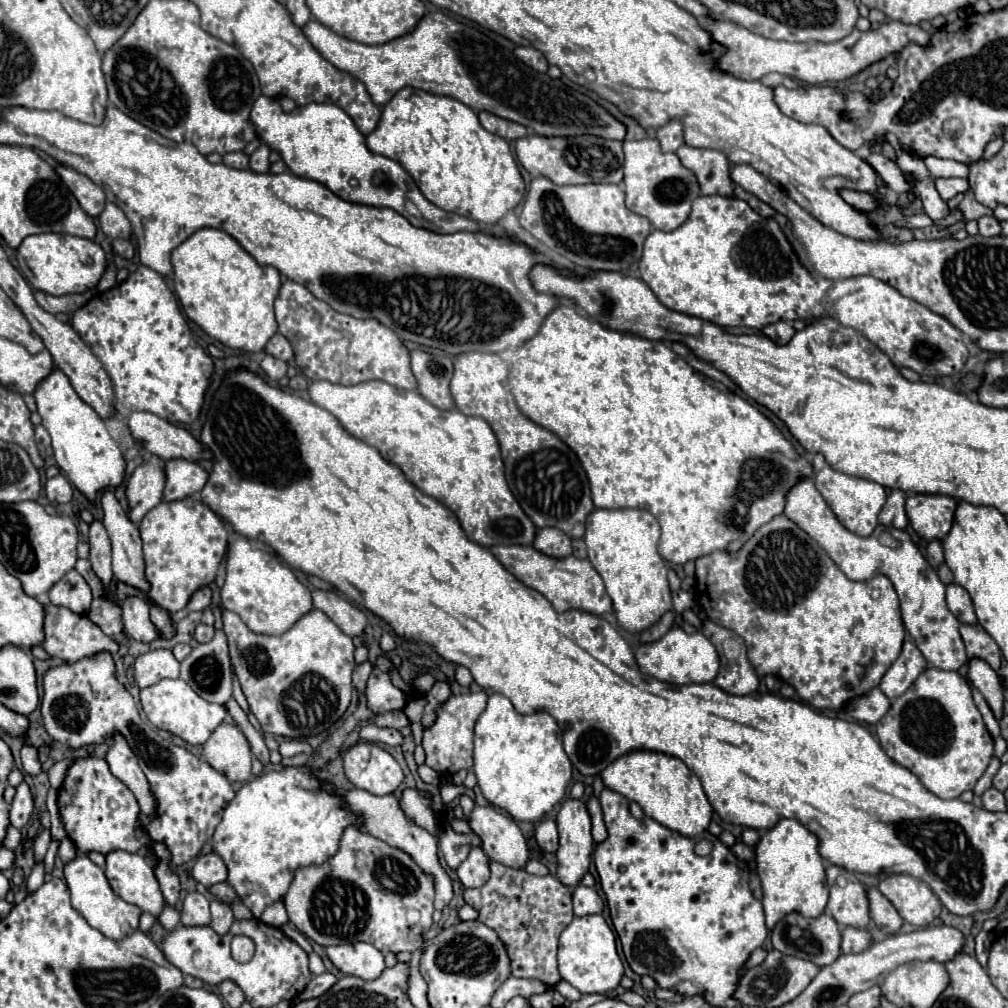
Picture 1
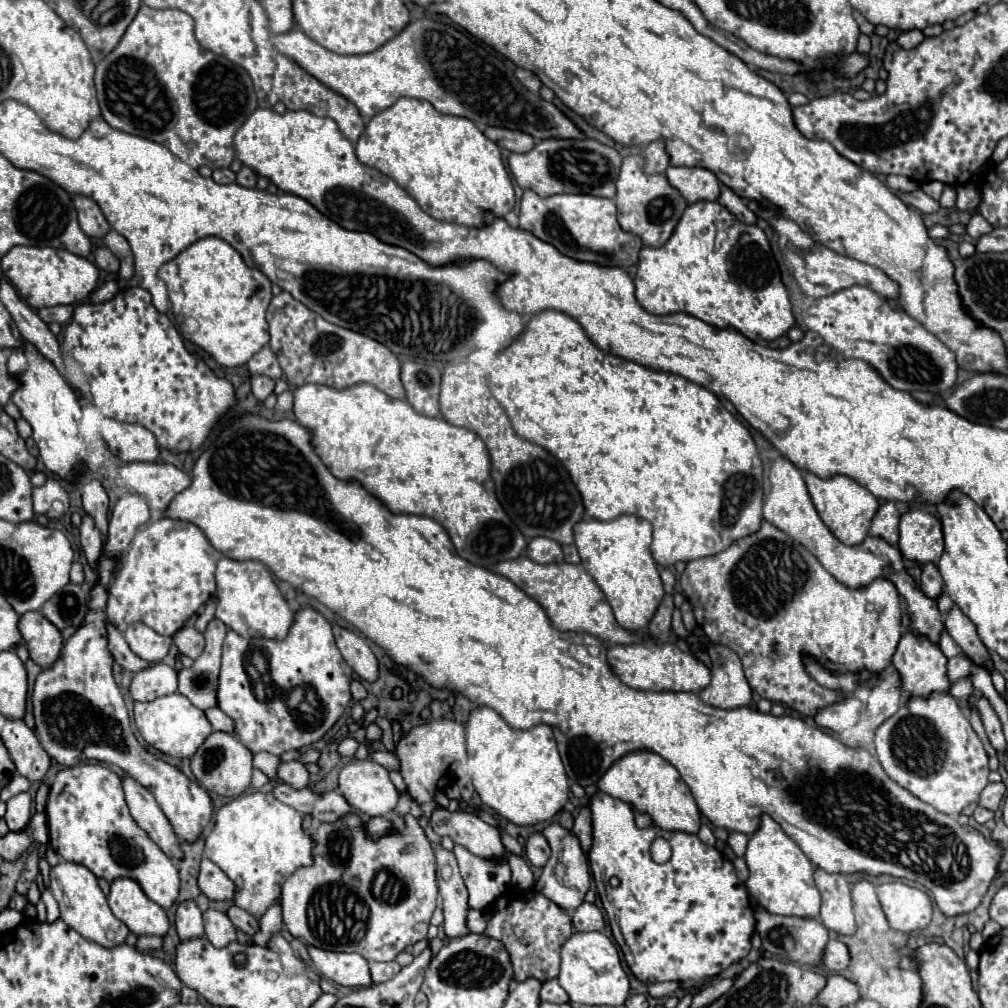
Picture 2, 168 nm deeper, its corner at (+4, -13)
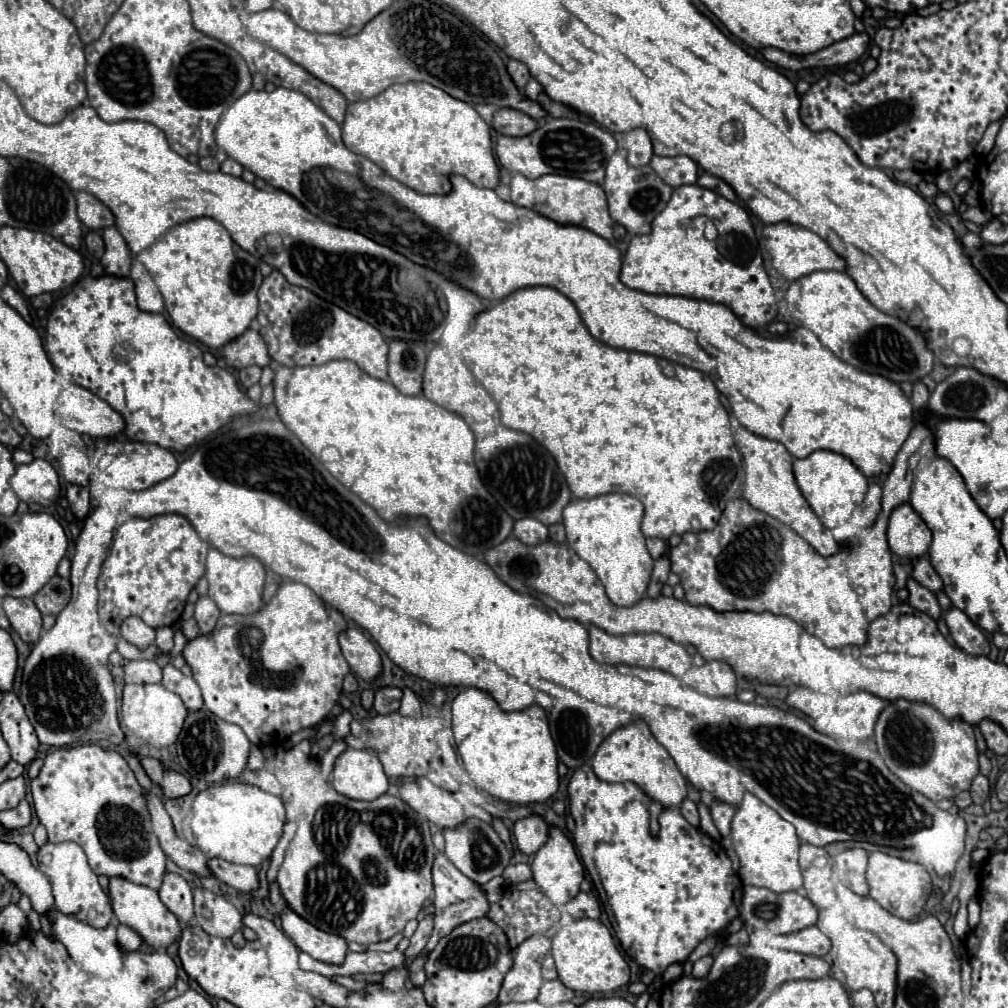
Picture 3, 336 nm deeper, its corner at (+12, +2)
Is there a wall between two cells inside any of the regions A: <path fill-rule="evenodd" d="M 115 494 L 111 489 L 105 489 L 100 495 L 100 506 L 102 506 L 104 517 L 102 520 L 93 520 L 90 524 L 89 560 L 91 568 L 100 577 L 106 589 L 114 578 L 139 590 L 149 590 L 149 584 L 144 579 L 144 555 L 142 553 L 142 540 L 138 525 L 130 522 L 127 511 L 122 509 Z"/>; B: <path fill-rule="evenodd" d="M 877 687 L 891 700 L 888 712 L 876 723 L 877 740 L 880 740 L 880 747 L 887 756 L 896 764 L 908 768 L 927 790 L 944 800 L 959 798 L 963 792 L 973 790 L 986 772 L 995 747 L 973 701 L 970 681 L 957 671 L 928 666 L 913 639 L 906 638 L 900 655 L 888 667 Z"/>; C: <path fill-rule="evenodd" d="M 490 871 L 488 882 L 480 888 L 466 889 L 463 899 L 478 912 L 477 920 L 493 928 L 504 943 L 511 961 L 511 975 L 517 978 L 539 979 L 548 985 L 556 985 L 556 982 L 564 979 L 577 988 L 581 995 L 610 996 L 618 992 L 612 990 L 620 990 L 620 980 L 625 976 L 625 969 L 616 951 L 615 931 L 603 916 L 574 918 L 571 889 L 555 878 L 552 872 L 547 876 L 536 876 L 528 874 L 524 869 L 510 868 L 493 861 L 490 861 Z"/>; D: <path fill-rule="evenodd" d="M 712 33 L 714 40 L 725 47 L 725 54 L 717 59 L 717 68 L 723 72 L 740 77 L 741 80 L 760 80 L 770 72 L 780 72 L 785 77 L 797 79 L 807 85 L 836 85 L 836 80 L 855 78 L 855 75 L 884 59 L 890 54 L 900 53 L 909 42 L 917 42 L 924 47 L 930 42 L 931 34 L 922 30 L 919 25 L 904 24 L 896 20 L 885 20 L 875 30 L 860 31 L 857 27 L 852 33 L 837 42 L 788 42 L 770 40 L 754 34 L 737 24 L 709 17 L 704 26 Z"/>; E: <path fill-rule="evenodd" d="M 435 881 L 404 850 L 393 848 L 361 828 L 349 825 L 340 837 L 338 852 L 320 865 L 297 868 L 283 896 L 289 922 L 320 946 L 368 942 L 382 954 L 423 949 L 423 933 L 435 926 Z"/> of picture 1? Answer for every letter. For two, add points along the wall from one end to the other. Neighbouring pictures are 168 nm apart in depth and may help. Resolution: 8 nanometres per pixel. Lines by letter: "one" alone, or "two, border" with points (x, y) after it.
A: two, border (101, 521), (110, 541), (110, 561), (114, 577)
B: two, border (927, 665), (914, 681), (891, 701)
C: two, border (573, 917), (558, 937), (556, 960), (558, 973), (561, 978)
D: one
E: one

